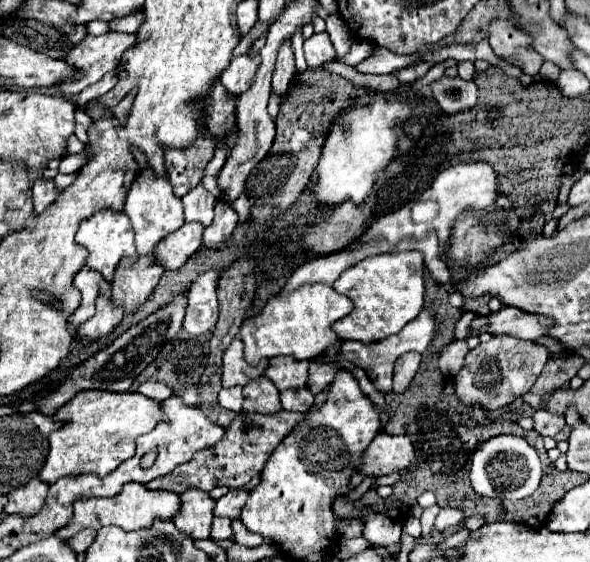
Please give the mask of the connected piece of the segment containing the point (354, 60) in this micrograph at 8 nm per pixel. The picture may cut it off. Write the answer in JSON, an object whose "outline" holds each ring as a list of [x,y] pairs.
{"outline":[[[363,39],[355,41],[355,43],[350,48],[349,55],[345,55],[341,58],[337,58],[338,61],[355,66],[357,63],[365,60],[367,57],[373,53],[375,45],[371,41],[363,41]]]}

